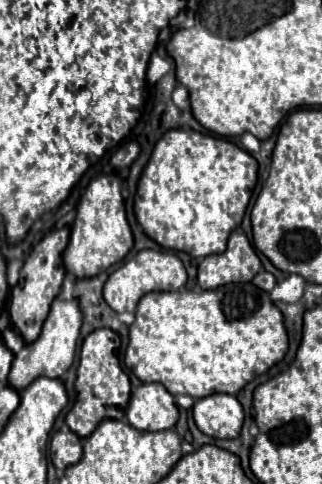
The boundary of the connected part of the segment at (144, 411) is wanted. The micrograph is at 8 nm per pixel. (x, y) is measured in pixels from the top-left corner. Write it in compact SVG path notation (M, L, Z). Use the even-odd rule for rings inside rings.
M144 383L134 389L126 419L140 431L164 431L176 425L178 407L174 405L174 397L160 383Z

